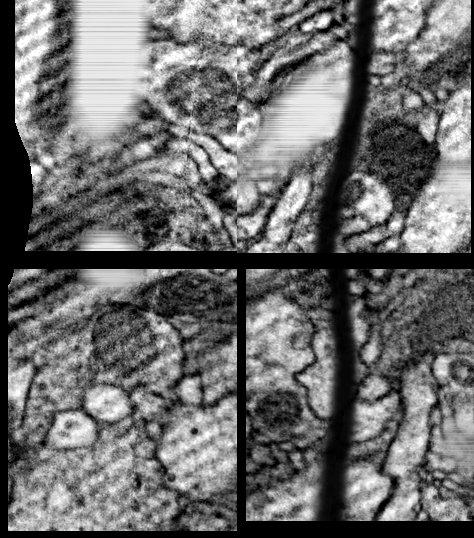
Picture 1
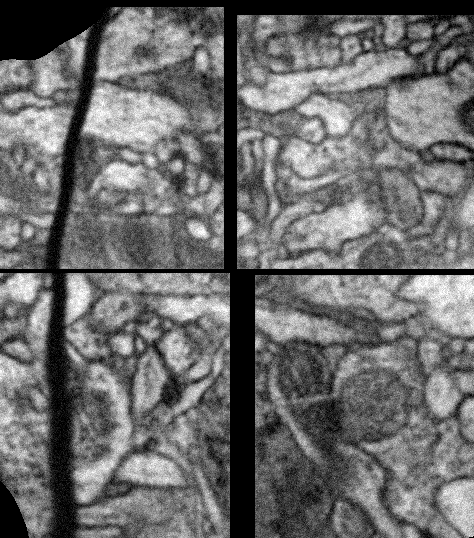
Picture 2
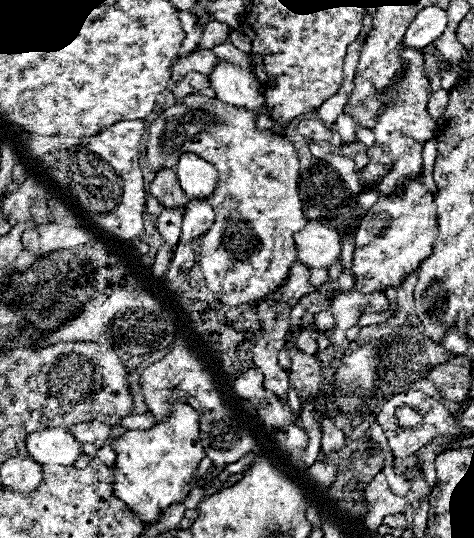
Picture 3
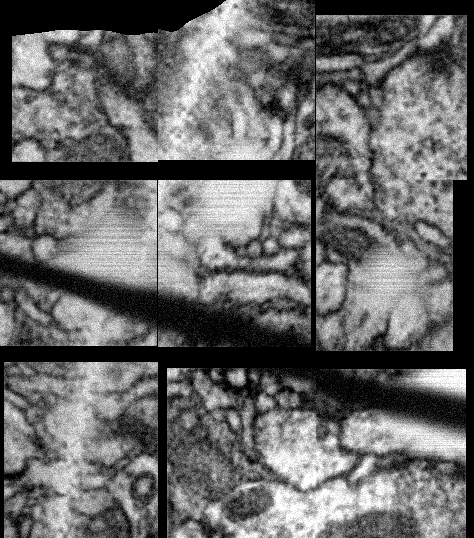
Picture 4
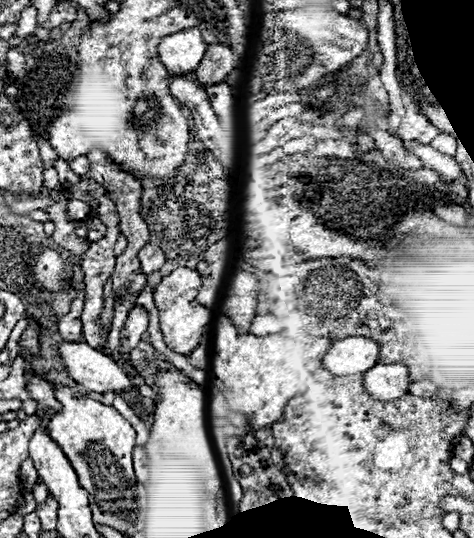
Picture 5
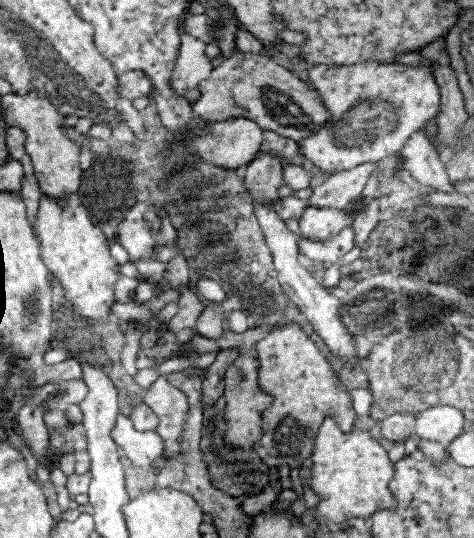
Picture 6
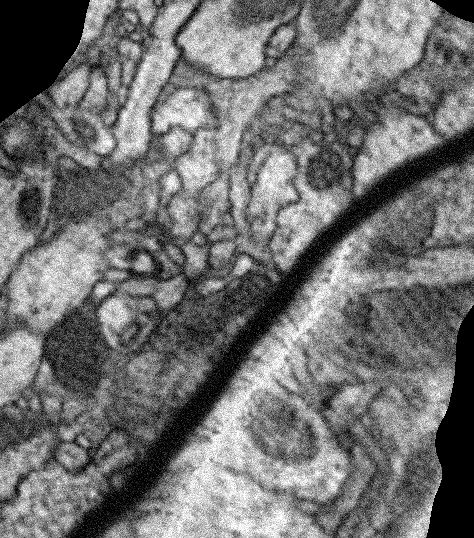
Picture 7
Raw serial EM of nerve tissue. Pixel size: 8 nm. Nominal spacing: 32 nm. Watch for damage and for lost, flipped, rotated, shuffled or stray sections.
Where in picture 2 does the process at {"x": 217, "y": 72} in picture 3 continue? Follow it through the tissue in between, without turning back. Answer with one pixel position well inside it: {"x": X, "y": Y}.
{"x": 23, "y": 287}

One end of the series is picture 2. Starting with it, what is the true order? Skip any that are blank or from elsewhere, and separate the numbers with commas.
2, 6, 7, 1, 4, 5, 3

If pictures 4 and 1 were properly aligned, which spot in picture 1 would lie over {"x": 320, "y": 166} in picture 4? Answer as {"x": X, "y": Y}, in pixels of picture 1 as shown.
{"x": 197, "y": 99}

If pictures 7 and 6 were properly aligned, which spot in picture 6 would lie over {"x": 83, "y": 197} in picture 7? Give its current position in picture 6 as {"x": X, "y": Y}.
{"x": 76, "y": 330}

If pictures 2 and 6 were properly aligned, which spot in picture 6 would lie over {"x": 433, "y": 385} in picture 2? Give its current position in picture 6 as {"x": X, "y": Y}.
{"x": 425, "y": 420}

